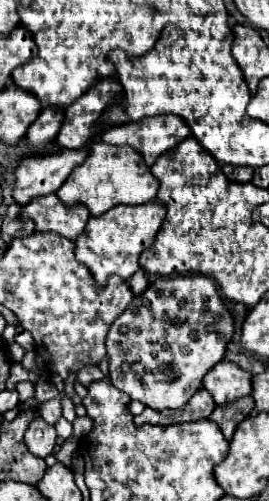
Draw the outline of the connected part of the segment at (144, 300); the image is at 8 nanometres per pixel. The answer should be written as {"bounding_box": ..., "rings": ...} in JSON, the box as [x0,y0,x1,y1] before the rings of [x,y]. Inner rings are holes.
{"bounding_box":[106,277,234,409],"rings":[[[174,277],[156,279],[150,287],[134,297],[128,309],[112,323],[106,337],[108,351],[108,377],[112,385],[124,391],[130,399],[142,401],[150,409],[182,409],[190,397],[202,389],[202,377],[212,369],[226,351],[226,343],[234,335],[234,321],[224,301],[218,295],[216,283],[210,277]]]}

